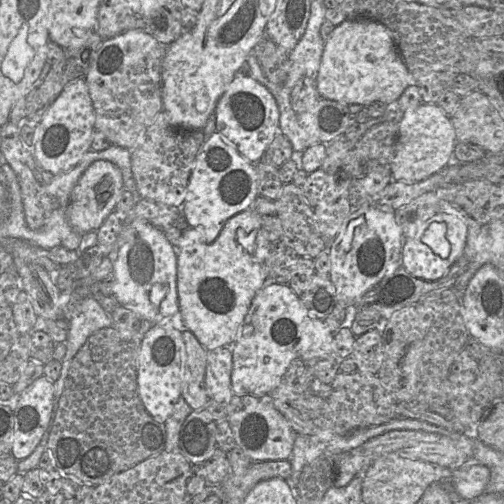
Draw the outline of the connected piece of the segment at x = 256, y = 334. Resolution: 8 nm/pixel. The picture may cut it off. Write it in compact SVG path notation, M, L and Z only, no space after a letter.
M277 283L265 284L257 292L238 329L236 347L232 354L231 386L232 392L236 396L270 395L282 382L290 364L297 360L304 361L307 365L315 364L318 360L324 358L334 358L341 363L341 359L335 349L334 333L327 328L323 320L310 315L299 296L288 285Z

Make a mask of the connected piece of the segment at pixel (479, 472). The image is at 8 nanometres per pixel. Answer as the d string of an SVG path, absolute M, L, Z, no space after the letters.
M470 462L452 472L452 481L457 493L466 500L475 500L485 492L490 479L487 466Z

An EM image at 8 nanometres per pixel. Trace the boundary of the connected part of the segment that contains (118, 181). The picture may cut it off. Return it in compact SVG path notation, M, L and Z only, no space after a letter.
M96 160L81 175L74 186L67 208L69 224L80 234L97 231L112 213L124 190L122 173L107 160Z

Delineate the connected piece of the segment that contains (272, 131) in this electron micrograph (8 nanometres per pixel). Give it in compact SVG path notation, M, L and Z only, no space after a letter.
M235 76L219 98L214 111L216 131L248 162L256 164L279 133L279 108L274 96L250 76Z

